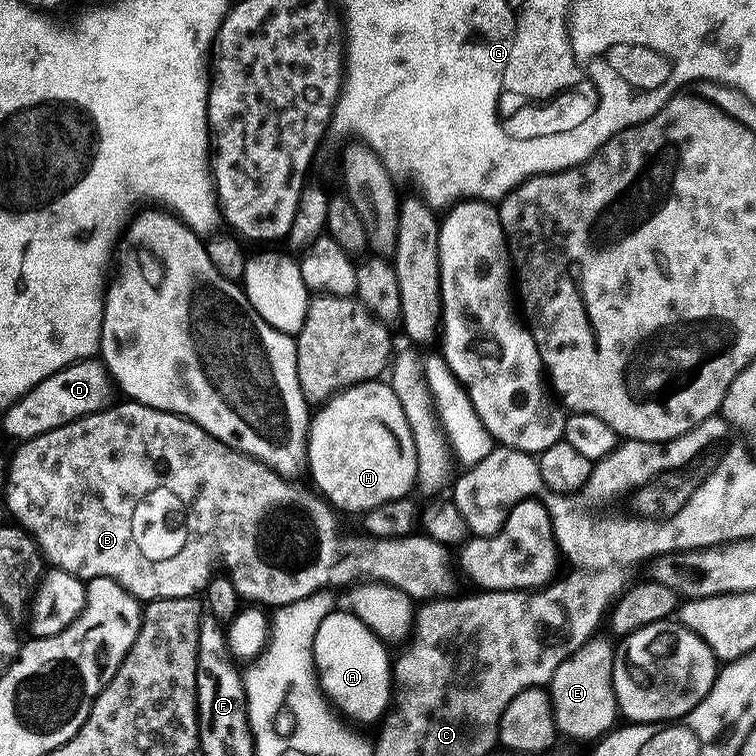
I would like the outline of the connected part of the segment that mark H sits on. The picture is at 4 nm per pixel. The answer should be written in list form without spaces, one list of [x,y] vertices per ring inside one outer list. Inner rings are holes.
[[[375,379],[355,384],[317,412],[308,426],[308,468],[320,487],[319,495],[333,509],[363,514],[413,491],[415,442],[402,404],[388,382]]]

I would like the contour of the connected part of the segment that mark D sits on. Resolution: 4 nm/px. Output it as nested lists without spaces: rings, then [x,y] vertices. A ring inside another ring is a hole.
[[[99,359],[77,360],[75,364],[50,374],[50,378],[38,382],[38,386],[31,388],[21,400],[13,402],[2,413],[4,428],[16,442],[33,439],[109,407],[114,400],[112,388],[114,390],[114,379]]]

